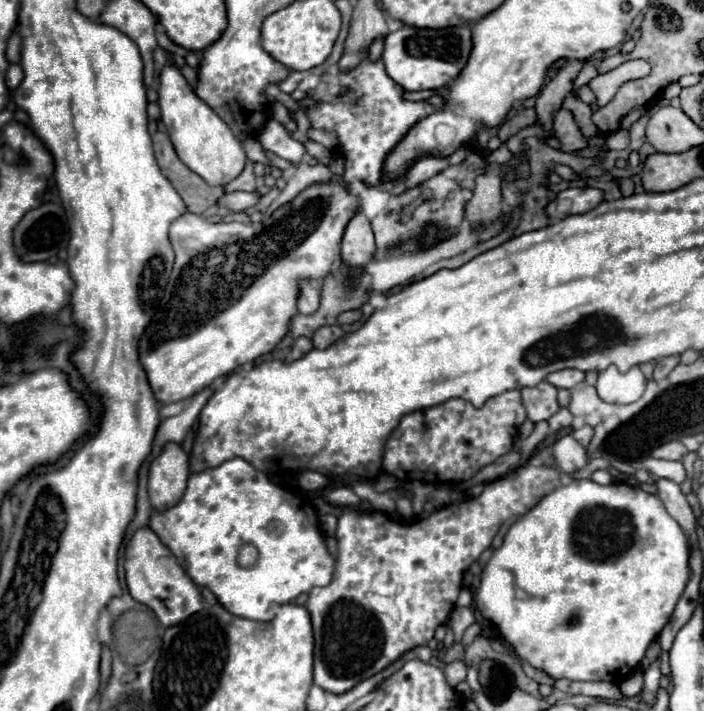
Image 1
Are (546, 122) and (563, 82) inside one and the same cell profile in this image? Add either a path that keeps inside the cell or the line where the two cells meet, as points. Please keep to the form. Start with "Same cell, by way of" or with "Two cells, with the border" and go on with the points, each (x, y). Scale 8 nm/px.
Same cell, by way of (547, 100)

